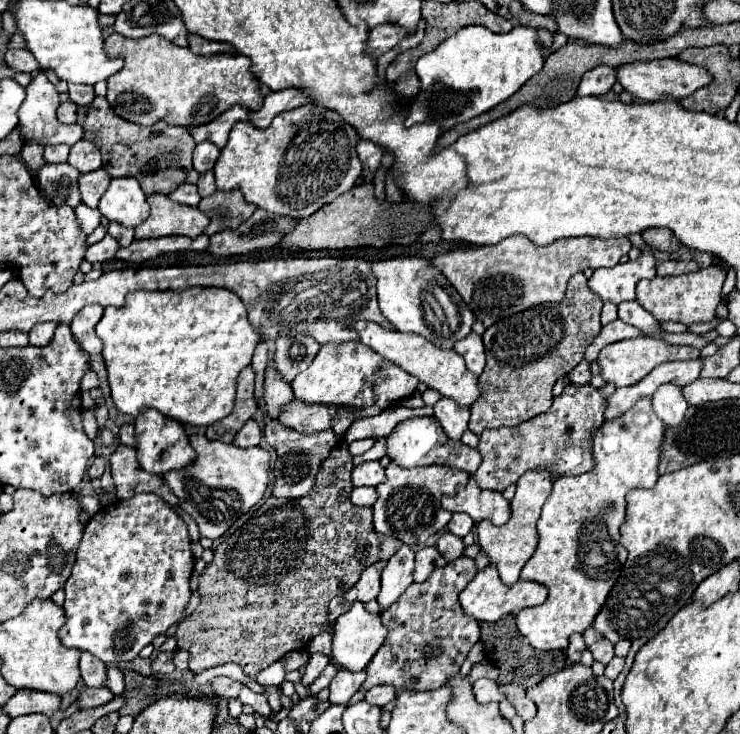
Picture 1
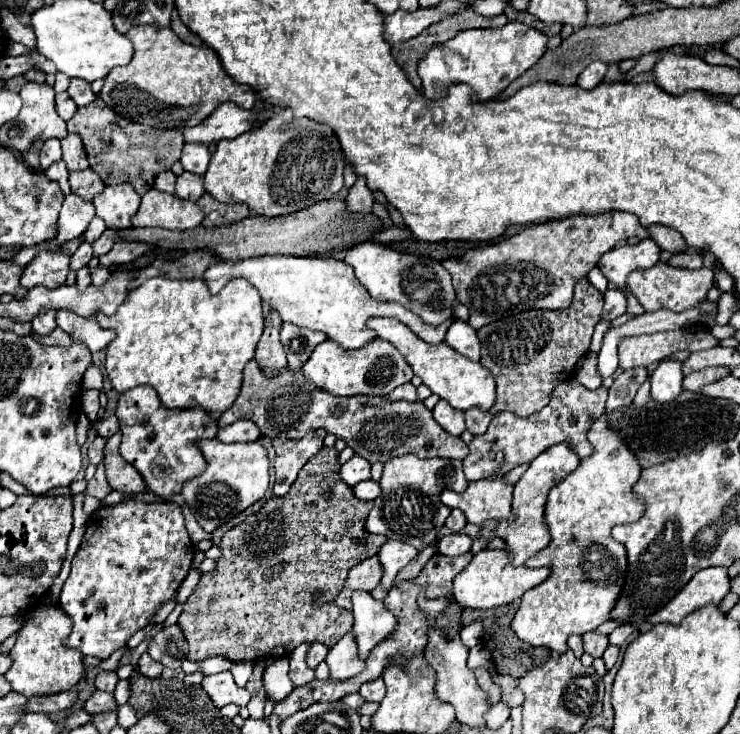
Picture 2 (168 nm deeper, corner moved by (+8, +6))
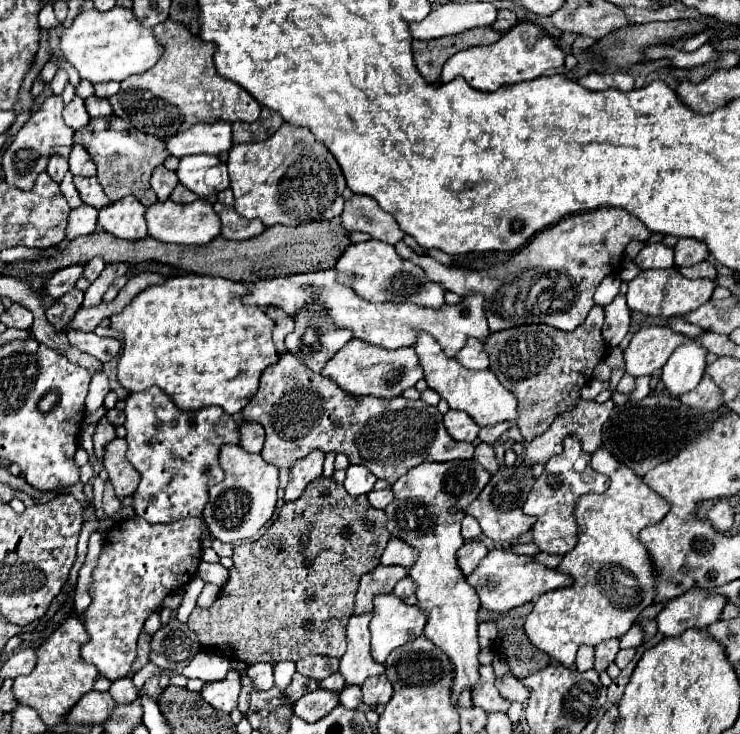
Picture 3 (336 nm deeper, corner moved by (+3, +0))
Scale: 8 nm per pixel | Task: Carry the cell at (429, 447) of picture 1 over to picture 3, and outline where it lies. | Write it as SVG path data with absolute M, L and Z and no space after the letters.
M291 353L281 355L279 363L269 365L261 373L259 391L255 393L251 403L247 403L247 407L243 407L241 415L243 415L243 421L253 421L253 423L259 423L265 427L267 457L263 457L263 459L277 467L291 467L293 461L305 457L309 451L321 449L325 453L327 451L345 453L351 463L365 465L375 477L381 477L381 479L387 479L389 483L393 483L395 479L405 475L407 469L417 467L423 461L451 461L451 459L471 459L473 457L471 443L459 443L447 435L447 431L443 427L443 417L439 415L437 407L431 407L423 401L409 401L409 399L405 401L403 397L395 397L395 399L351 397L351 395L339 391L339 387L335 387L335 383L331 383L331 379L327 379L319 373L311 373L309 367L303 367L303 363L299 359L295 359L295 355L291 355Z

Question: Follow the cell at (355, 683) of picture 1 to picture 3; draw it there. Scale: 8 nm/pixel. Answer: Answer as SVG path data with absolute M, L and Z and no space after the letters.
M367 613L367 615L353 615L349 619L349 625L347 625L347 651L341 657L341 665L339 665L339 673L343 675L347 685L363 685L363 681L367 677L381 675L385 671L385 667L375 663L371 659L371 653L369 653L369 627L367 627L369 621L371 621L371 613Z

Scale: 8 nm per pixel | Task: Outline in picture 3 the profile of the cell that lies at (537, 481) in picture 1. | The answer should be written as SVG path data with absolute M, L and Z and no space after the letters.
M565 439L565 451L545 463L545 471L539 479L535 479L535 485L523 505L525 515L537 517L531 527L531 537L539 551L545 551L549 555L565 555L567 551L571 551L575 547L577 535L575 519L571 515L575 499L585 493L603 493L607 489L607 483L609 479L605 475L595 473L589 467L589 455L581 449L581 443L577 439Z

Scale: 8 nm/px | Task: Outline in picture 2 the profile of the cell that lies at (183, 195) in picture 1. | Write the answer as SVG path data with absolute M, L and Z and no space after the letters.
M172 171L158 173L158 177L154 181L154 189L166 191L166 193L174 193L174 187L176 187L176 175Z

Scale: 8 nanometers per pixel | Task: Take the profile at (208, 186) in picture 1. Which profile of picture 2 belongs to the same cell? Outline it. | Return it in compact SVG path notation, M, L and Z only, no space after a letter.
M182 173L178 177L178 185L176 185L176 191L174 195L178 199L188 199L188 201L198 201L202 195L204 195L204 183L202 183L202 177L194 175L194 173Z

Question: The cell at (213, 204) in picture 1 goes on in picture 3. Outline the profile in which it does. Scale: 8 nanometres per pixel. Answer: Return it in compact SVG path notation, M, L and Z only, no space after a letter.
M219 201L213 205L213 209L221 219L221 235L227 239L249 239L261 234L266 228L259 219L243 219L233 207Z

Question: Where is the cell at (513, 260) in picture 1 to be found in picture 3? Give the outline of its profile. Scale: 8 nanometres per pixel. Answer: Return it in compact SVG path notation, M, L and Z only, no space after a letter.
M595 209L561 219L559 223L539 231L517 255L489 269L461 269L441 265L431 257L423 257L423 271L431 281L443 283L457 295L481 293L485 297L485 317L489 331L503 331L513 325L547 323L551 327L573 331L583 323L587 311L595 305L593 293L597 285L621 269L623 251L629 241L647 241L651 231L623 209Z

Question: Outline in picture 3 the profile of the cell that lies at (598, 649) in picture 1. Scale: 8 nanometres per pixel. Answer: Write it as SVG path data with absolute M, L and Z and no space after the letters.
M607 639L595 647L595 671L605 671L619 651L617 639Z

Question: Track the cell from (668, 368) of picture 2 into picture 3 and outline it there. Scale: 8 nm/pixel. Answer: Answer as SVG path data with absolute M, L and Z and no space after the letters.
M687 341L685 345L677 347L661 371L665 391L669 391L673 397L681 397L699 385L705 367L705 355L707 351L695 341Z

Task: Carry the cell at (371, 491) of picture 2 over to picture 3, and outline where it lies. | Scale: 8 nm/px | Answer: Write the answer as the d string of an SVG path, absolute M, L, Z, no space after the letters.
M383 489L383 491L371 491L367 493L367 499L369 499L369 505L375 507L375 509L385 509L391 499L393 499L393 491L391 489Z

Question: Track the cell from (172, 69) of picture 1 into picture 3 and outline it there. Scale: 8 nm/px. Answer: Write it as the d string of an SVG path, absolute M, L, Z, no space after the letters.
M171 19L159 23L153 29L153 35L163 45L163 55L149 71L121 81L119 93L109 97L117 117L131 123L139 131L157 137L171 137L187 131L195 123L213 123L217 119L227 123L251 123L259 117L261 105L243 87L223 79L217 73L213 63L215 45L193 37L185 25Z

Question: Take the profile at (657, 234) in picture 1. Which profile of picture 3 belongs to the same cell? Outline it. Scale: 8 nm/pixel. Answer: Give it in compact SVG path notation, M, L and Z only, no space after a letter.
M679 239L677 245L673 247L675 251L675 265L693 265L693 263L701 263L709 257L707 245L697 241L697 239Z

